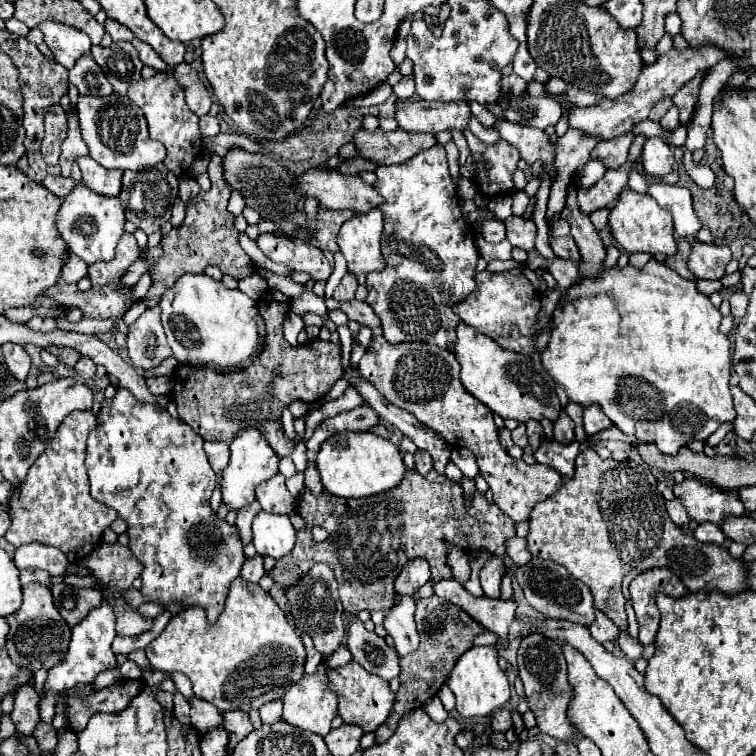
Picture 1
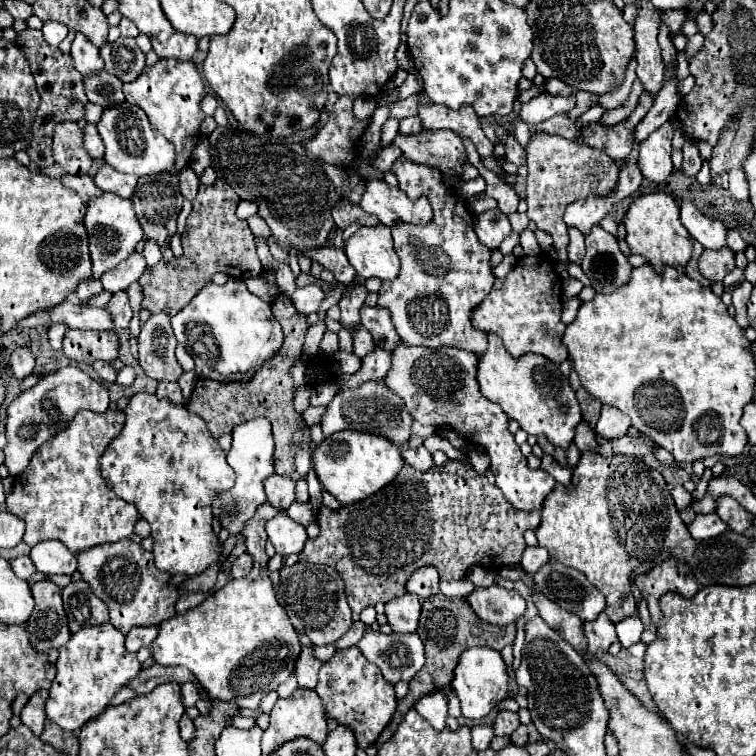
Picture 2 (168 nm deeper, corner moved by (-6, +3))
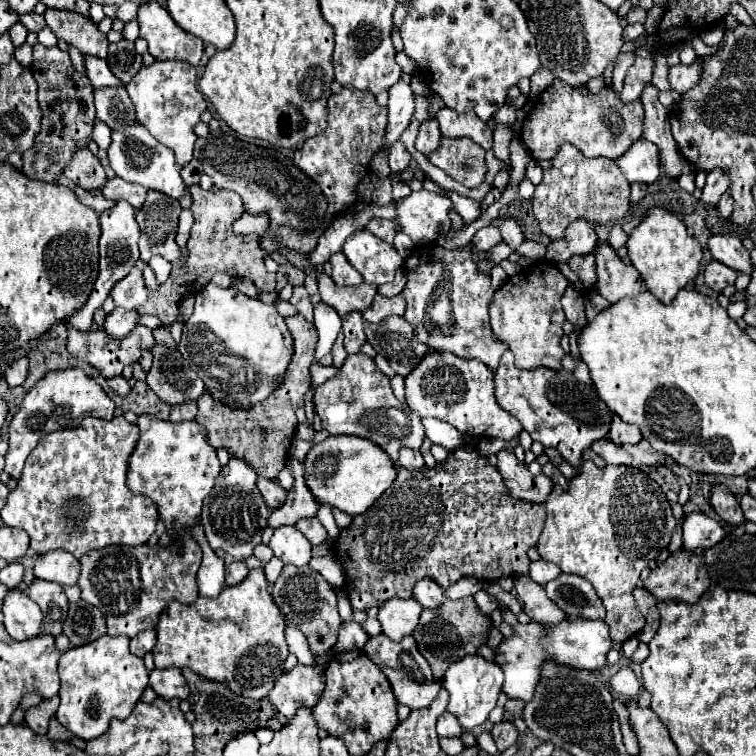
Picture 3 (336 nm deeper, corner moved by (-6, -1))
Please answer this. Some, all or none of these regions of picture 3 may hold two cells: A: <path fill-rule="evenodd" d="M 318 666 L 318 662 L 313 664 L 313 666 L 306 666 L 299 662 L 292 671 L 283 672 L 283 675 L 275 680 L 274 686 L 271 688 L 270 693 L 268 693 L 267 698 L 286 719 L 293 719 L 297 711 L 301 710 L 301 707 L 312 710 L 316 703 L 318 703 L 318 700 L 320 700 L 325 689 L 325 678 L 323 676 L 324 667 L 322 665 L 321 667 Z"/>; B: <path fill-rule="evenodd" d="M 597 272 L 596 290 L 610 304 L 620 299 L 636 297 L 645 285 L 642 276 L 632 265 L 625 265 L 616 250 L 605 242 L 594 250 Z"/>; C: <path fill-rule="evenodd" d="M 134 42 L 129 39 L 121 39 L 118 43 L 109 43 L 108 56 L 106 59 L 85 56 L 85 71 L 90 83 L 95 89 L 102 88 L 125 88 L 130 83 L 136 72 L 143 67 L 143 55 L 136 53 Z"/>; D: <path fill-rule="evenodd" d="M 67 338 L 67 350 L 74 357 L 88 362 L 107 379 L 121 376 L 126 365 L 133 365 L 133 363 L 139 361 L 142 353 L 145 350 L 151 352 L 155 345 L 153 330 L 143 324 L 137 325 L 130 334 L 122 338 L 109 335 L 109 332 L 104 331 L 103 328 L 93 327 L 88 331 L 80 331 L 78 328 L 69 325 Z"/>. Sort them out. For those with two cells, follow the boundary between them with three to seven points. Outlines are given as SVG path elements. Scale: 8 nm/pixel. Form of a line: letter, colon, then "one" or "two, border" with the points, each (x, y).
A: one
B: one
C: two, border (106, 59), (109, 68), (124, 84)
D: one

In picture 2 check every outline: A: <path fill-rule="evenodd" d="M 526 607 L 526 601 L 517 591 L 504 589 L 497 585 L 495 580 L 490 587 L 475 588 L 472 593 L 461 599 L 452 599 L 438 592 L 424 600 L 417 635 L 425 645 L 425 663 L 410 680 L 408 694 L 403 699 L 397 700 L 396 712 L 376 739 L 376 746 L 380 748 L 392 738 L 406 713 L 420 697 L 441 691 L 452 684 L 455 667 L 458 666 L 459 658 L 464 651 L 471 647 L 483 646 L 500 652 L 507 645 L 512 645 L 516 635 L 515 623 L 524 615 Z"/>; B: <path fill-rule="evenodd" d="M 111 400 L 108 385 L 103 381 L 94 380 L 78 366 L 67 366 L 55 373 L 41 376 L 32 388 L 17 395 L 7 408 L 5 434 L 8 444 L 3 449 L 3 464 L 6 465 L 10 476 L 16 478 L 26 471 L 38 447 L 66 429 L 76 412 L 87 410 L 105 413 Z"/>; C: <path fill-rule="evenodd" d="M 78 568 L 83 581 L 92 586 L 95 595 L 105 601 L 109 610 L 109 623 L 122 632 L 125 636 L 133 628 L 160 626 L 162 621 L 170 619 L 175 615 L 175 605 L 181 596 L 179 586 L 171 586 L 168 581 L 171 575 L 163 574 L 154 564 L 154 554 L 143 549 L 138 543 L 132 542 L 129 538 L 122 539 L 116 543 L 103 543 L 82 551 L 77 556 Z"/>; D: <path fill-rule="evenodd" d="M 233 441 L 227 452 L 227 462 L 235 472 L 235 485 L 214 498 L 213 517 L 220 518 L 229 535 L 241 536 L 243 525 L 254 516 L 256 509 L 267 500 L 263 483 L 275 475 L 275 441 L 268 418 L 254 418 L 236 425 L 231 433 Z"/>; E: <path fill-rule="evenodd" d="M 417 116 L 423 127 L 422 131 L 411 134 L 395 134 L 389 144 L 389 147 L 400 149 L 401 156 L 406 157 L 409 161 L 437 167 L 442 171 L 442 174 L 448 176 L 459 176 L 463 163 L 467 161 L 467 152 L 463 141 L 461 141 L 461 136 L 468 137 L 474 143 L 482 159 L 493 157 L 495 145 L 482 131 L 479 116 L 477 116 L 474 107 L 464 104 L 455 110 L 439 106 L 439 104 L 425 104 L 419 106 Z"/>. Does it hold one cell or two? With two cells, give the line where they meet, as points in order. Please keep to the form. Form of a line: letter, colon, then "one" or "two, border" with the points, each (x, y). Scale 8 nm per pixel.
A: two, border (464, 598), (472, 610), (483, 620), (495, 625), (514, 624)
B: one
C: one
D: one
E: two, border (423, 128), (448, 128), (460, 136)

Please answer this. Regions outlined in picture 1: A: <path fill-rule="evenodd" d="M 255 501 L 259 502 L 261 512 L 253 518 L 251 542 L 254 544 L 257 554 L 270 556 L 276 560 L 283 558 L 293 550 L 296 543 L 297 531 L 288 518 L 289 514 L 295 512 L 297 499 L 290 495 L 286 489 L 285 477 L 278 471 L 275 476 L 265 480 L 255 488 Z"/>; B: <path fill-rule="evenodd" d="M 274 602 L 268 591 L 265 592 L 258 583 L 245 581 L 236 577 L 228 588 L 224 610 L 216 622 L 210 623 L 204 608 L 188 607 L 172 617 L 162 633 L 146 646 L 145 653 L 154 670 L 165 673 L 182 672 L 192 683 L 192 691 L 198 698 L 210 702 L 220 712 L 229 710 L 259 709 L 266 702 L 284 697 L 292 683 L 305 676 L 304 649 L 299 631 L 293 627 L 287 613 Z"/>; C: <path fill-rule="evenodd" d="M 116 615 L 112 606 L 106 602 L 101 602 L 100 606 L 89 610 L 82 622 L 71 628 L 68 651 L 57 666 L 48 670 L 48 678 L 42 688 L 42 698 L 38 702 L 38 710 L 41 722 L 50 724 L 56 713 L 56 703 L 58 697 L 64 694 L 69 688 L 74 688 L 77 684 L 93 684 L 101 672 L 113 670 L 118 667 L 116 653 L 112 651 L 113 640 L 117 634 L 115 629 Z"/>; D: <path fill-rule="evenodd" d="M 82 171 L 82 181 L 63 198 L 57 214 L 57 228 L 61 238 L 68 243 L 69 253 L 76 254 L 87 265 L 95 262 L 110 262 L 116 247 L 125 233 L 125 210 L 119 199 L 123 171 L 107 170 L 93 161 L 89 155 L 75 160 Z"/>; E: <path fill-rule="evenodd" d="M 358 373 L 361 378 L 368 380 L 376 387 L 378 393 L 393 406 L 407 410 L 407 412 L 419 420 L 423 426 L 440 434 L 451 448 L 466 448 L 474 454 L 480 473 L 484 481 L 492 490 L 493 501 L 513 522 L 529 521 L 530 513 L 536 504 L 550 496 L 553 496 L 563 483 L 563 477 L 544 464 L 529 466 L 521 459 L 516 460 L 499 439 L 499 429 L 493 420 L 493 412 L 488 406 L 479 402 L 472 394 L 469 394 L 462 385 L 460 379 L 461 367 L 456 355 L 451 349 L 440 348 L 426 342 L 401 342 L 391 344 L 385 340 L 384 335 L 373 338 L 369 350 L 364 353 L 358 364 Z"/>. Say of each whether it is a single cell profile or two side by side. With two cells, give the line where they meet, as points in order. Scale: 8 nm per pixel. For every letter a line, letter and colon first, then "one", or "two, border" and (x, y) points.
A: two, border (261, 510), (263, 509), (267, 513), (287, 515)
B: one
C: one
D: two, border (81, 182), (97, 193), (118, 197)
E: one

